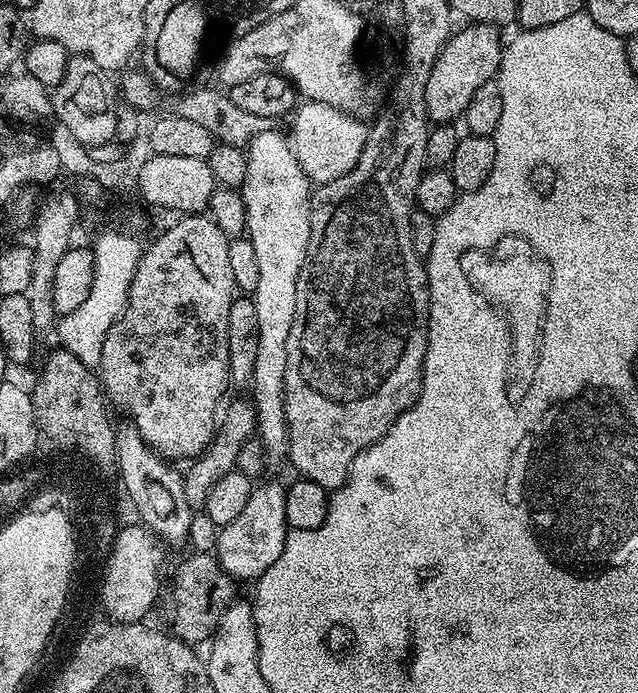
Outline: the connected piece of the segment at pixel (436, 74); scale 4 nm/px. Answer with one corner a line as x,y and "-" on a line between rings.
469,23
468,28
453,31
444,44
443,50
438,54
434,66
430,70
430,78
426,78
426,110
428,119
433,125
452,124
463,117
464,112
470,106
470,98
474,98
478,86
482,86
487,80
493,79
500,70
500,54
502,51
502,39
495,27
491,24

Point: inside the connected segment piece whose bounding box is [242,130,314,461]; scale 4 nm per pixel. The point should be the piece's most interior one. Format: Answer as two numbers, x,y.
277,193

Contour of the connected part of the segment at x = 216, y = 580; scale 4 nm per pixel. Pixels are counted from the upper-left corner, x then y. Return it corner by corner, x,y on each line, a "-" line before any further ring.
211,551
196,552
188,556
176,568
176,577
170,580
170,599
172,598
171,635
177,640
193,646
207,641
220,625
224,611
237,599
237,581
232,579
217,557

